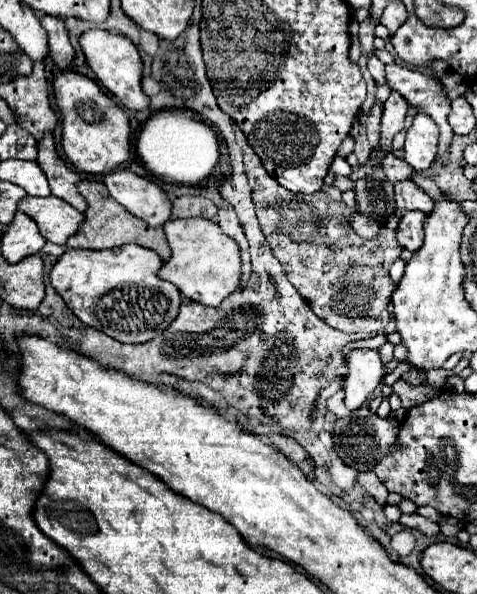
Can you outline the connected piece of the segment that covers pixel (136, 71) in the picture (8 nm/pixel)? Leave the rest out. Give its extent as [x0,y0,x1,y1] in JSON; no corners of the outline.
[80,30,150,110]

